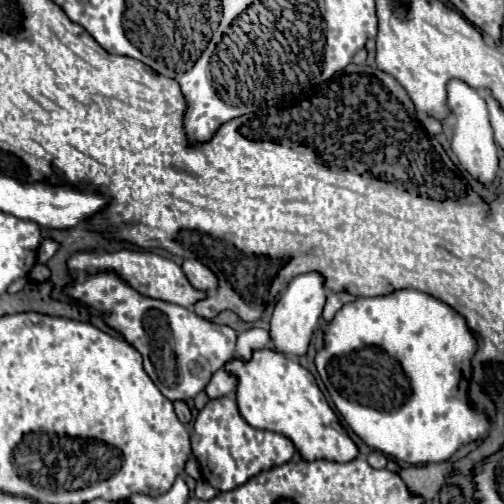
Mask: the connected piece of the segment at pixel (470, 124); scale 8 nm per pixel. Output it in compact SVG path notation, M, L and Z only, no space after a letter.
M450 80L448 82L448 104L452 114L456 116L456 126L454 126L454 136L452 136L452 152L458 156L460 164L468 174L478 180L484 186L490 186L498 174L498 148L492 136L492 126L488 120L488 108L484 98L474 90L468 88L460 80Z

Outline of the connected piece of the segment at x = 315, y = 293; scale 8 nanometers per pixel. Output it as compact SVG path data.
M316 272L310 274L300 274L296 276L282 298L276 302L272 318L270 318L270 340L272 340L272 350L280 354L292 354L292 356L304 356L310 346L310 338L320 322L322 308L326 302L326 288L324 288L324 278Z

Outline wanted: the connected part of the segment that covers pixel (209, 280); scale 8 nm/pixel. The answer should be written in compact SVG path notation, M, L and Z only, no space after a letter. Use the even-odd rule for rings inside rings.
M184 260L182 270L194 288L204 292L210 292L216 288L216 276L210 272L210 268L200 264L198 260Z

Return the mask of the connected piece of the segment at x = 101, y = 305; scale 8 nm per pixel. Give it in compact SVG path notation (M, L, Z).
M112 270L86 274L84 280L66 284L64 292L68 298L104 312L106 324L142 354L146 374L172 402L186 402L202 392L212 374L230 362L234 354L236 332L230 326L204 320L184 306L142 296Z

